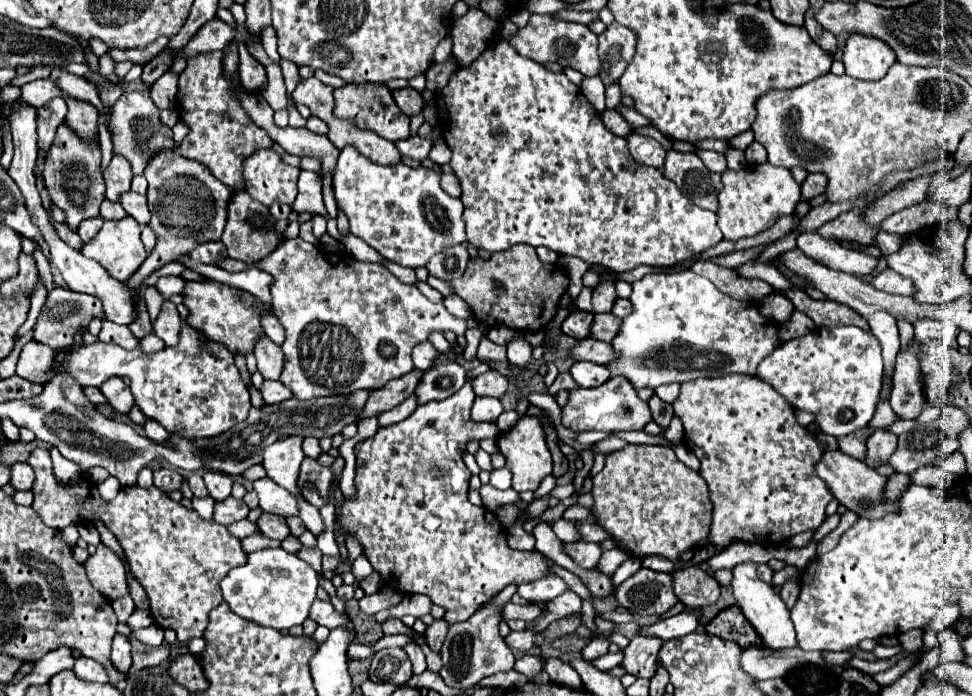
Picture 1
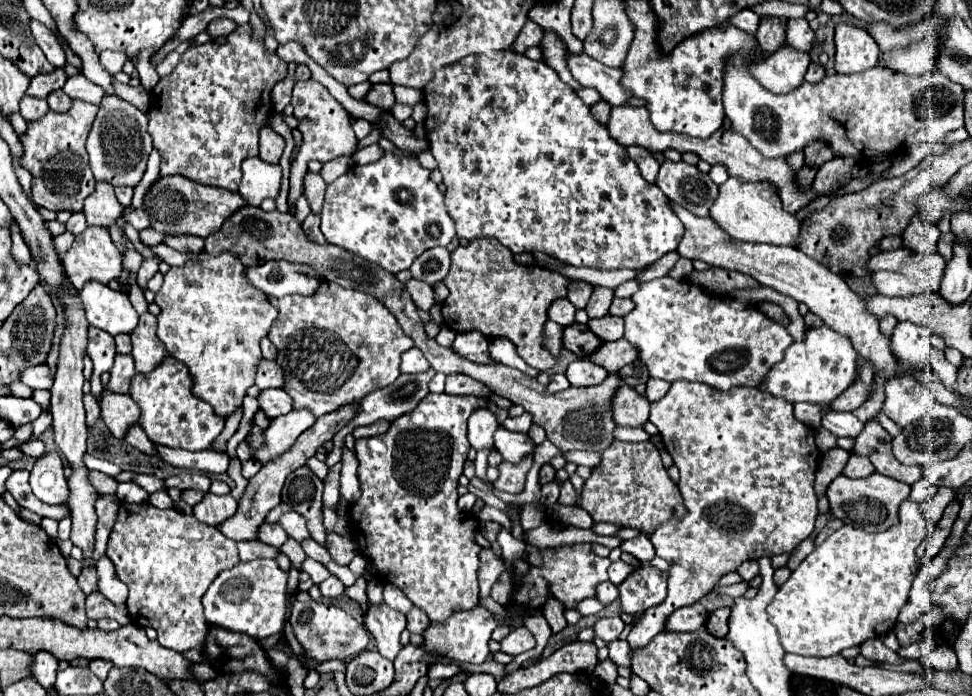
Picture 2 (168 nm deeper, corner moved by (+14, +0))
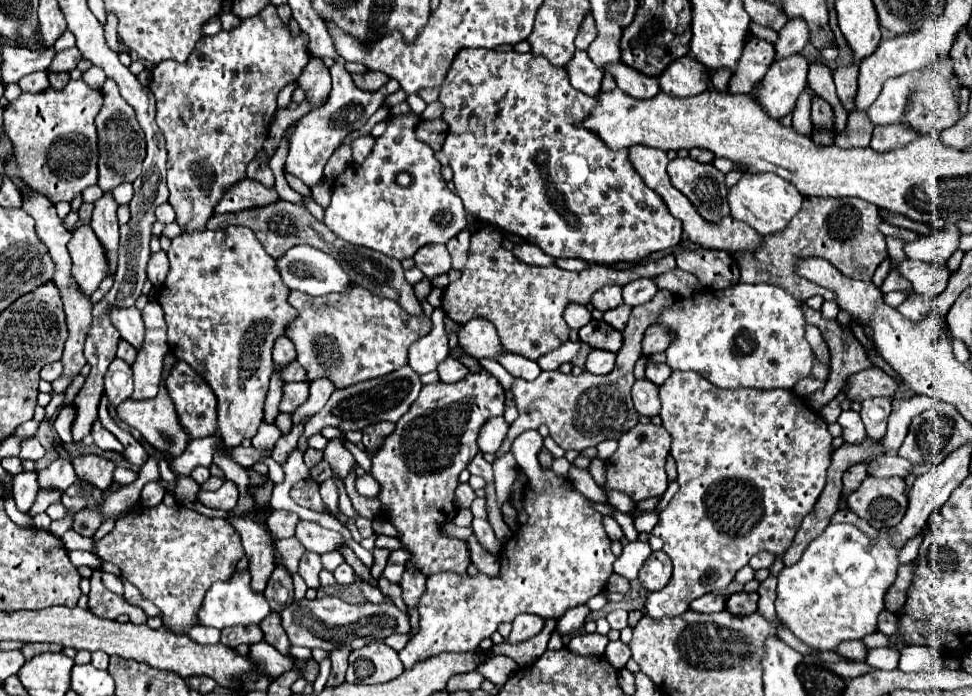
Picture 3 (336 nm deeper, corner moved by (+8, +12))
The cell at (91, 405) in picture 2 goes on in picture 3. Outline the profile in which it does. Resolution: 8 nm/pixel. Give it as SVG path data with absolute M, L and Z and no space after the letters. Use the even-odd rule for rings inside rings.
M99 419L93 423L93 427L91 427L91 437L95 439L95 445L99 445L101 449L111 449L111 451L119 451L119 453L123 453L123 445L117 441L117 437L113 435L113 433L109 433L101 423L99 423Z

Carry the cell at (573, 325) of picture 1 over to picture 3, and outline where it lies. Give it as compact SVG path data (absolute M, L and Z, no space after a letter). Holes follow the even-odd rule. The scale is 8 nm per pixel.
M589 321L585 327L579 329L579 339L589 343L593 349L605 349L617 353L621 347L621 333L609 327L605 321Z

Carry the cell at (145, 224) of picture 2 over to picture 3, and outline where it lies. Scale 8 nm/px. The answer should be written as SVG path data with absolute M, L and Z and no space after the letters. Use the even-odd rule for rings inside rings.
M169 203L159 205L159 207L155 209L155 217L157 217L157 221L161 221L161 223L173 223L173 221L175 221L175 213L173 213L173 209L171 209Z

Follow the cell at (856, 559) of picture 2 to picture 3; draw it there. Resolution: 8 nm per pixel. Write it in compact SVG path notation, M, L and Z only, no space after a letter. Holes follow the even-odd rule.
M851 523L827 525L825 531L805 549L803 557L791 565L783 567L779 573L779 597L775 599L777 617L785 627L813 649L827 651L837 649L843 641L863 639L877 631L877 617L885 611L885 597L897 581L901 547L893 545L893 527L879 529L877 537L871 539L859 527Z

